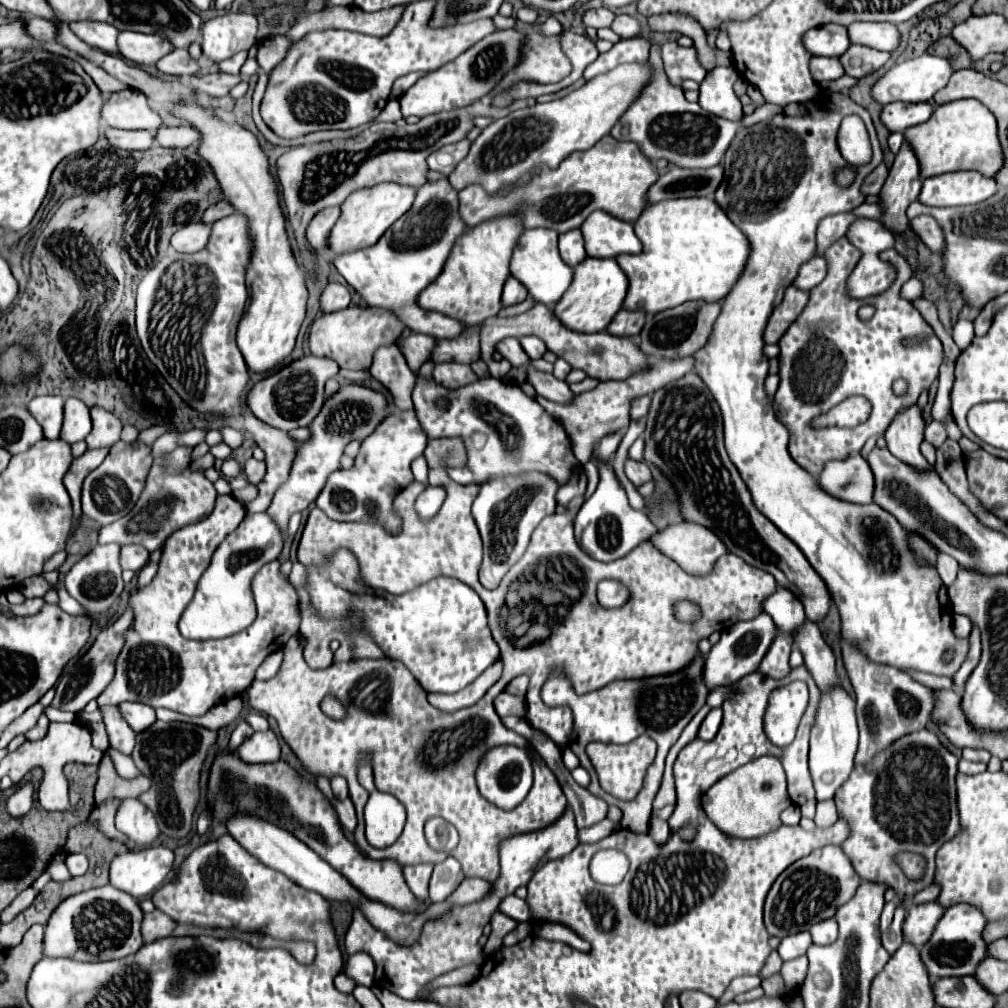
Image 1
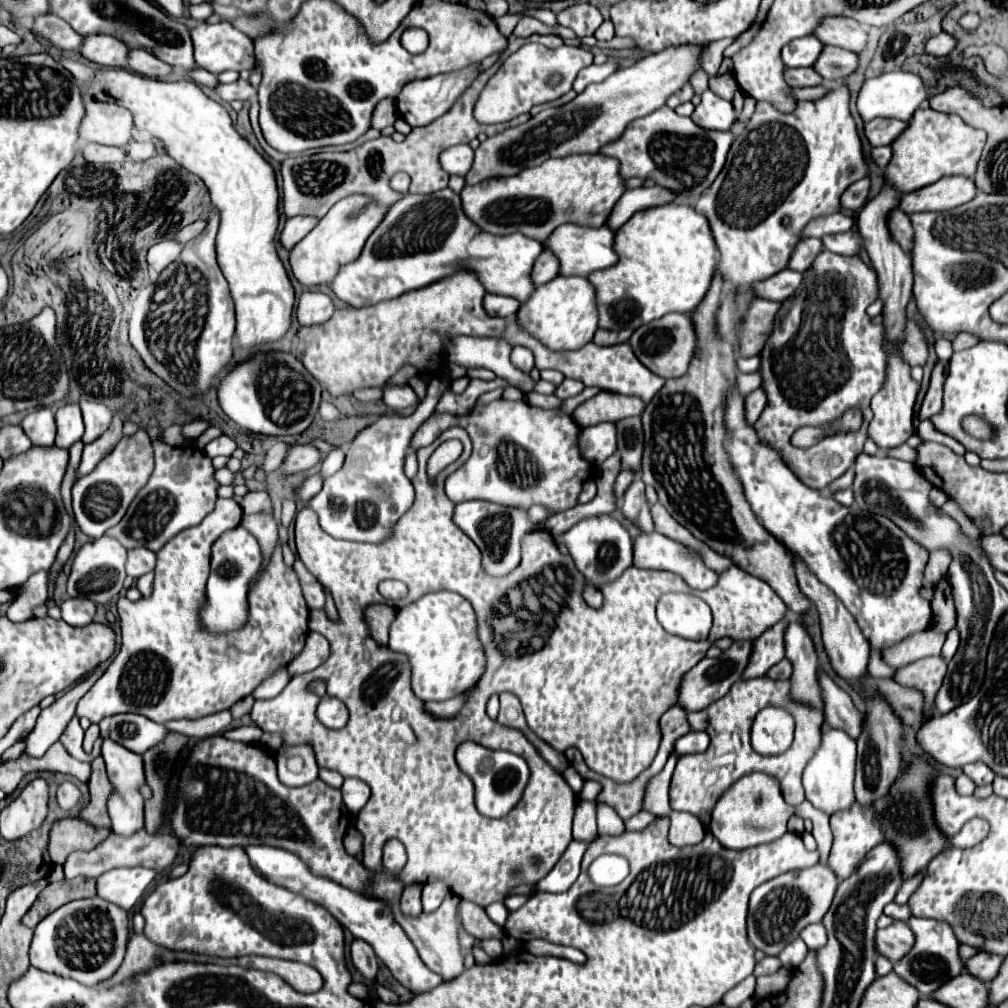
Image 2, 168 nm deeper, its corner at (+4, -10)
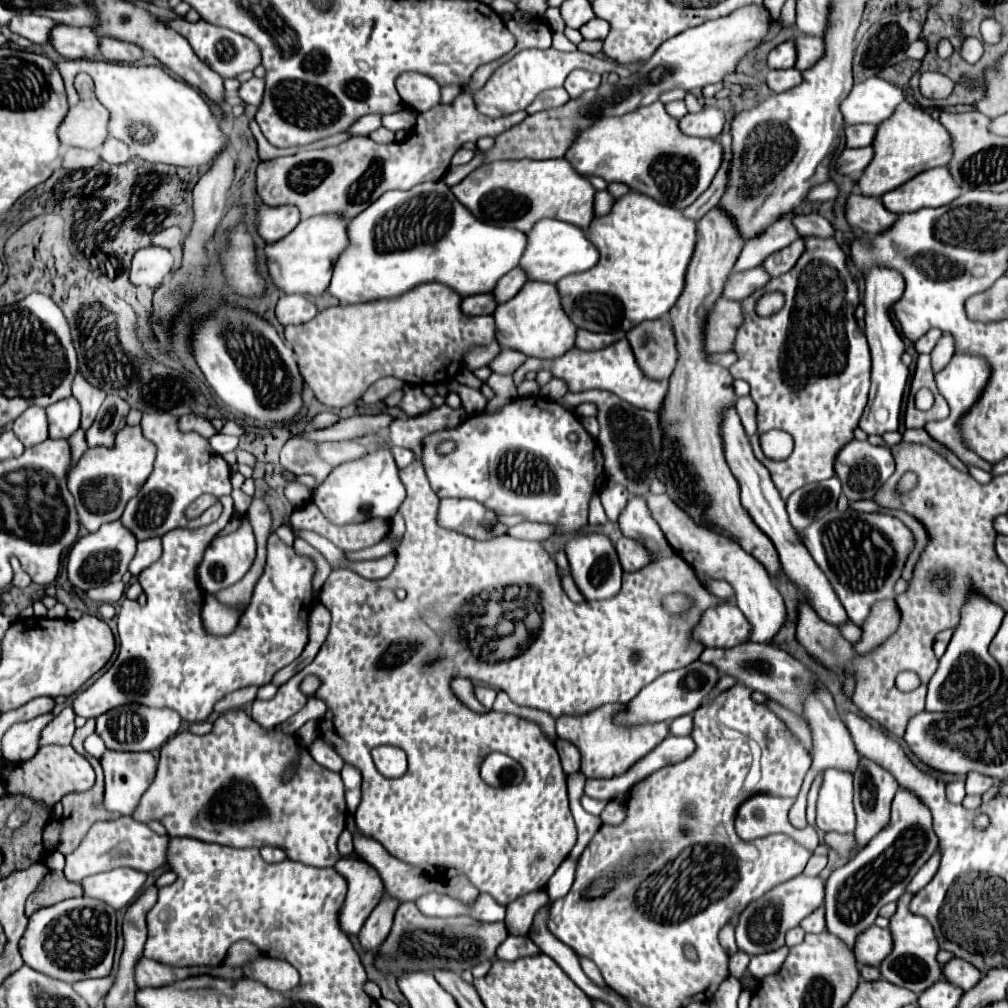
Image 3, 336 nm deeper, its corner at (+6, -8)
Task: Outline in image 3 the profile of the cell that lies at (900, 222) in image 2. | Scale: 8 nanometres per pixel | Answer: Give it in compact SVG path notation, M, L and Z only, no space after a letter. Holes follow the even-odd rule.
M852 192L846 200L846 220L852 228L860 228L864 232L882 232L896 222L896 214L884 208L880 198L868 198L858 192Z

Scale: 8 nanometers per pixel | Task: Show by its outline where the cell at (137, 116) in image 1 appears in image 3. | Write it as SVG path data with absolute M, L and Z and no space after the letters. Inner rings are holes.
M92 92L82 94L80 102L68 110L62 126L58 126L58 140L62 146L98 150L102 148L108 134L108 118L108 110L96 100Z

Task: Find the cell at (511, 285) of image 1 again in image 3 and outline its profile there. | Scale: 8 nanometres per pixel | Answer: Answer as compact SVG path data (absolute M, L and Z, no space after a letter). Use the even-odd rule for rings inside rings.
M476 294L462 298L462 312L466 316L480 316L480 314L492 314L496 308L496 302L490 294Z

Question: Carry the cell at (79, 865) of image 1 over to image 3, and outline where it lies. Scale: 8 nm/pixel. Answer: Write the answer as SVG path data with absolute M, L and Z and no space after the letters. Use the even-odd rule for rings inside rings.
M120 816L116 820L102 820L92 824L88 834L78 844L78 848L66 856L64 874L66 878L70 878L70 882L80 882L90 874L106 872L110 868L120 866L152 872L166 864L166 848L168 848L168 836L158 836L146 824L136 822L130 816Z

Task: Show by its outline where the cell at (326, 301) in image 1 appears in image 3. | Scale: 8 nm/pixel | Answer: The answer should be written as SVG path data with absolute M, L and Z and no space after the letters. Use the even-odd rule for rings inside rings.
M282 294L276 304L276 318L282 326L288 324L304 324L318 314L314 302L310 302L302 294Z

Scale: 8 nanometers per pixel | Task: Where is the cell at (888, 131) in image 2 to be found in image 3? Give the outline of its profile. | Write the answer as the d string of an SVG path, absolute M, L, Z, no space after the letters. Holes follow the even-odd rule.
M856 124L856 126L844 126L846 136L846 148L862 148L870 146L876 134L874 124Z

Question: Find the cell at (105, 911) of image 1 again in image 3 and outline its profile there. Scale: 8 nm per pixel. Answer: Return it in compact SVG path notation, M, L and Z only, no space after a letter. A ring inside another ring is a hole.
M94 898L62 900L56 906L36 910L20 940L24 964L62 982L78 982L108 976L116 946L116 910Z

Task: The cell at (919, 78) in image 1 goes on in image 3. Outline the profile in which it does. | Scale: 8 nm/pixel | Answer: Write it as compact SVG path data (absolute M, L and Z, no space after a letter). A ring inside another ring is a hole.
M872 76L854 84L852 92L842 102L840 110L844 124L880 124L890 118L894 108L904 100L904 90Z

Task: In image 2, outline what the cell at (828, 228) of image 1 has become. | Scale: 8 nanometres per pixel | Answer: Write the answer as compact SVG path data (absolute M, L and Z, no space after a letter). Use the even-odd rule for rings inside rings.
M802 238L790 258L790 266L792 270L798 272L806 272L808 266L812 266L812 262L816 260L816 256L822 250L822 240L820 238Z

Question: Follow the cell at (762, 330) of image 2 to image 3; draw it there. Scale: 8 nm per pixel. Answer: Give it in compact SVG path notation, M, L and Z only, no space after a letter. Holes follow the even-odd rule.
M718 298L714 310L706 316L704 326L704 350L728 352L736 338L736 330L742 324L740 302Z

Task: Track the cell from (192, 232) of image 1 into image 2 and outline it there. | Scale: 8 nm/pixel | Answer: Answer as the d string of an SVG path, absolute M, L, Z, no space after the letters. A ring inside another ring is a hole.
M164 240L148 250L148 264L156 270L162 272L168 264L176 262L180 258L180 242L176 240Z

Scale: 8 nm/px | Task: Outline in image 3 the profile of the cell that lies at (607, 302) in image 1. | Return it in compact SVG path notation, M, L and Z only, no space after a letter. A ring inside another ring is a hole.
M526 282L526 286L522 286L512 300L498 304L498 310L494 310L494 320L496 342L502 348L514 348L526 356L558 358L574 346L576 326L562 312L556 286L548 282Z

